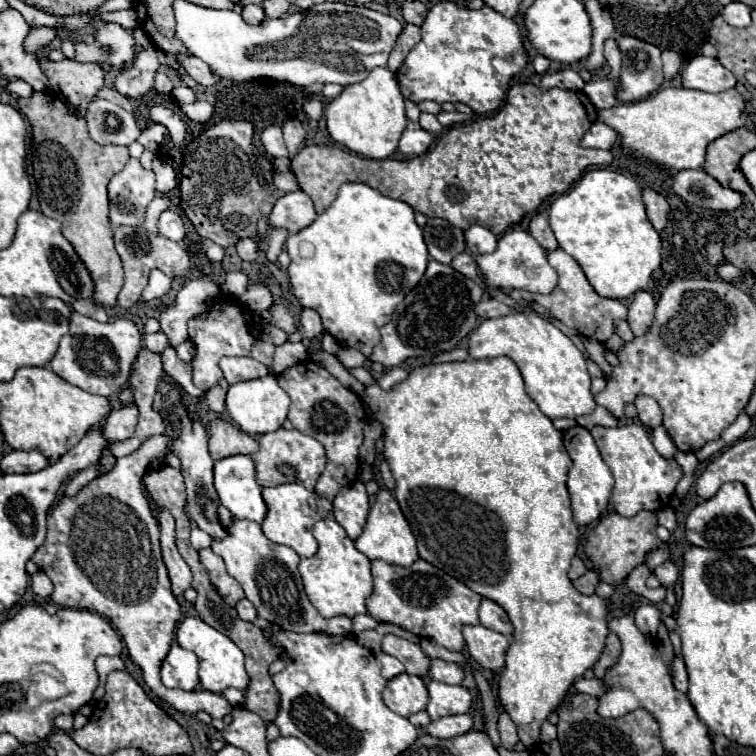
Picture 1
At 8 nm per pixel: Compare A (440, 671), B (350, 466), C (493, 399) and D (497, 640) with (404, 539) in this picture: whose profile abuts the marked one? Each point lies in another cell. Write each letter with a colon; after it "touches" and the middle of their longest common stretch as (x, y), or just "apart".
A: apart
B: apart
C: touches (408, 523)
D: apart

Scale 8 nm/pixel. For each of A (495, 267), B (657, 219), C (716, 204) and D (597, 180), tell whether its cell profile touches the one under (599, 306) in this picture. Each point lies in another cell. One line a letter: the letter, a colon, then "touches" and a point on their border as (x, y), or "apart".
A: touches (541, 293)
B: apart
C: apart
D: touches (587, 277)

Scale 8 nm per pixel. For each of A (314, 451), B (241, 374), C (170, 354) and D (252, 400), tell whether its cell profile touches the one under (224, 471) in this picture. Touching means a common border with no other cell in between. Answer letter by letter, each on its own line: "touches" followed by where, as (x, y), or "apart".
A: touches (255, 472)
B: apart
C: apart
D: apart

